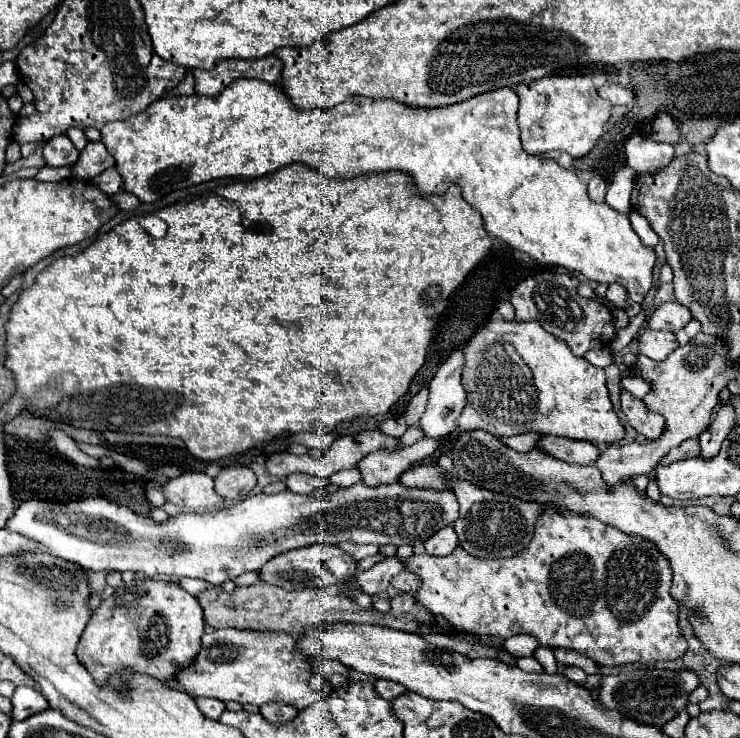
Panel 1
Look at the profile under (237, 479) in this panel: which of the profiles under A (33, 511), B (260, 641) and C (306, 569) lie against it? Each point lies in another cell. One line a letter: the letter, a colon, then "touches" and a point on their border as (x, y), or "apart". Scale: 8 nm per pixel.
A: touches (240, 500)
B: apart
C: apart

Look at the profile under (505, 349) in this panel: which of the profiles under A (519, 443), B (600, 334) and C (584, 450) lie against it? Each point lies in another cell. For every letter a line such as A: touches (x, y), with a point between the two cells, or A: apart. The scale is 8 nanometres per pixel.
A: touches (519, 433)
B: touches (551, 334)
C: touches (571, 438)

